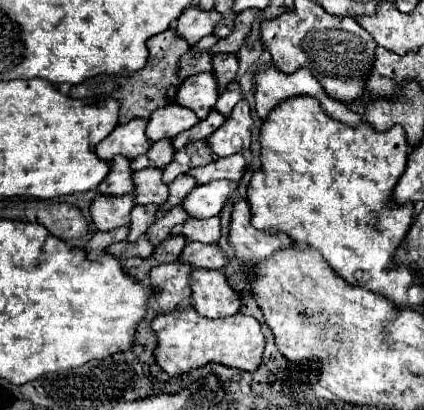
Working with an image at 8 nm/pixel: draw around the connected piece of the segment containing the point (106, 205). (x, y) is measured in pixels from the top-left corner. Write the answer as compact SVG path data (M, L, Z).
M97 194L91 204L91 216L93 216L93 222L97 224L97 228L107 232L107 230L129 224L133 206L135 206L133 194L125 194L125 196Z

